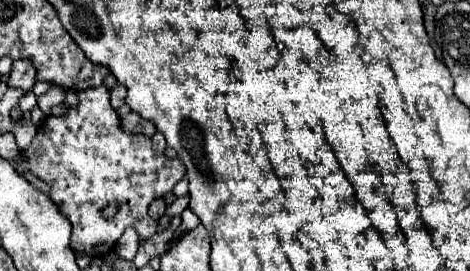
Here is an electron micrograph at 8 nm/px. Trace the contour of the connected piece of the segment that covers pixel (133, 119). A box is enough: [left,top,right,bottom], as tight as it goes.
[121,111,155,137]

